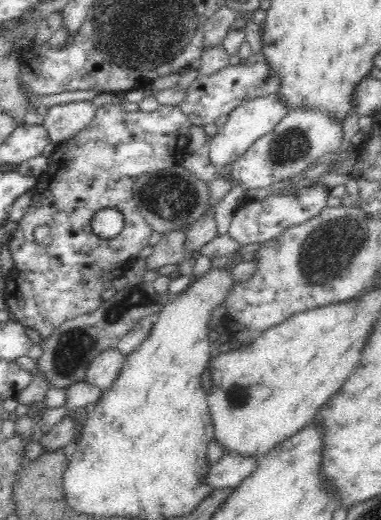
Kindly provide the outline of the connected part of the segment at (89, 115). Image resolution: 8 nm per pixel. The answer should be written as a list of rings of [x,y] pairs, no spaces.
[[[90,100],[52,105],[43,119],[51,141],[59,144],[82,131],[92,121],[96,109]]]

